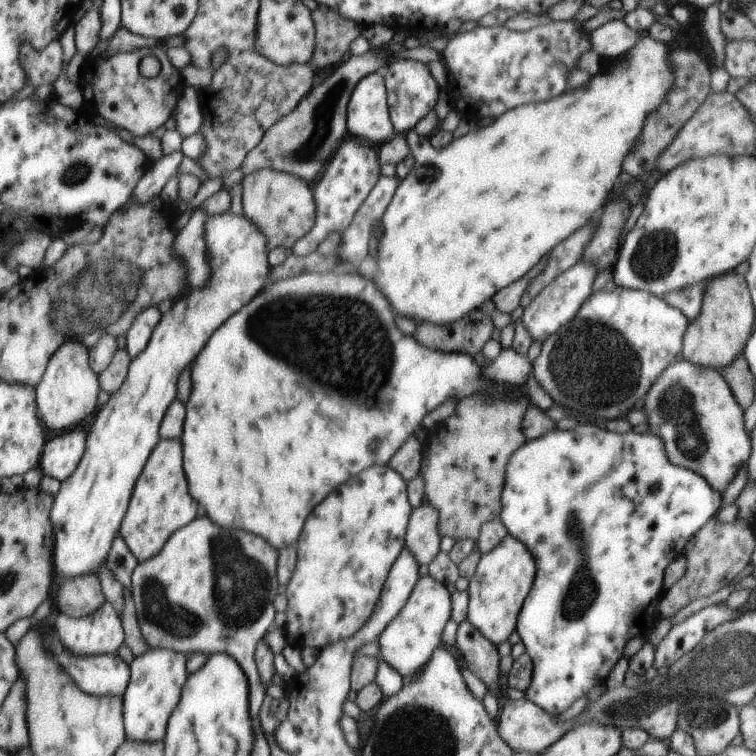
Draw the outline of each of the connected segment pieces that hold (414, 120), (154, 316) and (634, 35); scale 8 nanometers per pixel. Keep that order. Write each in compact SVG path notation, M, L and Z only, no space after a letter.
M394 59L383 70L383 79L387 90L389 115L396 134L404 134L414 129L438 102L440 88L430 74L427 64L411 59Z
M150 307L146 311L142 311L140 316L136 318L135 323L131 326L131 330L126 335L125 348L132 359L146 348L150 335L158 321L162 319L162 316L163 314L158 310L158 307Z
M611 19L589 34L589 43L600 57L616 59L643 36L632 30L622 19Z

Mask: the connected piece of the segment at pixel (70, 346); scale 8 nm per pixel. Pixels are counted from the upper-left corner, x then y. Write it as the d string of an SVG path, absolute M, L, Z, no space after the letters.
M80 340L66 341L51 356L46 366L46 374L36 388L36 398L42 422L50 430L70 430L72 426L82 424L96 410L96 398L100 387L96 371L88 364L88 346Z

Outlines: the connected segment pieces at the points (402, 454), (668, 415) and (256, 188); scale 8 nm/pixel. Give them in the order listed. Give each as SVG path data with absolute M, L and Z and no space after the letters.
M414 434L396 451L388 466L408 482L419 475L423 458L424 446L417 439L417 434Z
M684 358L681 360L674 360L674 362L670 363L665 368L664 372L658 376L658 378L654 381L654 384L650 386L650 390L648 390L648 394L646 394L643 400L643 411L648 416L647 423L649 424L649 432L656 435L660 438L661 442L664 443L664 450L668 460L673 465L693 470L696 474L705 478L707 483L718 492L723 493L727 490L729 484L738 474L740 467L749 460L750 455L753 452L751 436L748 436L748 434L746 434L746 430L744 430L744 409L737 403L735 396L732 394L732 391L728 386L727 380L724 376L722 376L722 374L720 374L719 370L692 364Z
M262 169L244 176L241 184L243 213L266 237L268 252L278 247L292 249L293 244L313 228L316 205L310 184L304 179L282 171Z

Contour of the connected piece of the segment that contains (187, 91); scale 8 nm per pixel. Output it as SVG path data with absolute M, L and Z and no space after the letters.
M190 86L184 89L184 94L174 109L174 124L178 134L183 138L195 135L203 123L203 116L199 105L197 88Z

